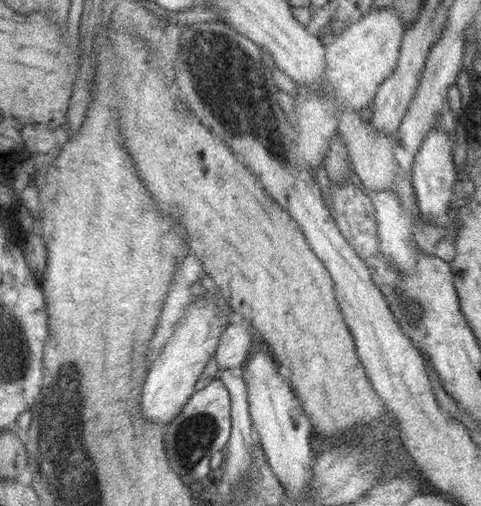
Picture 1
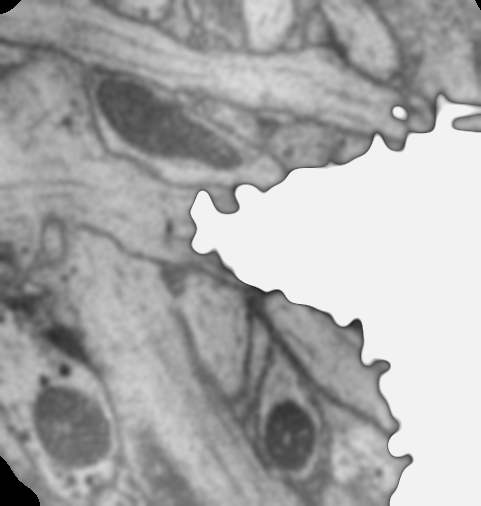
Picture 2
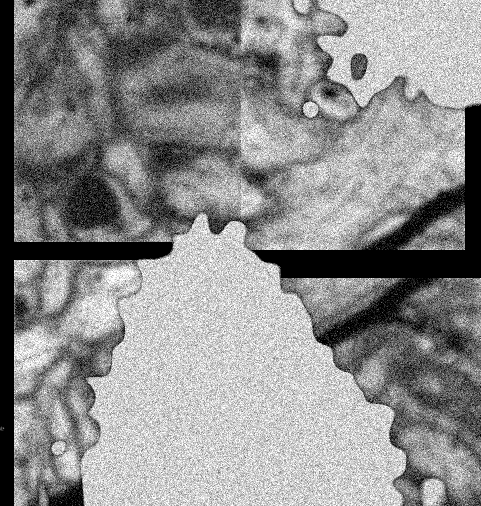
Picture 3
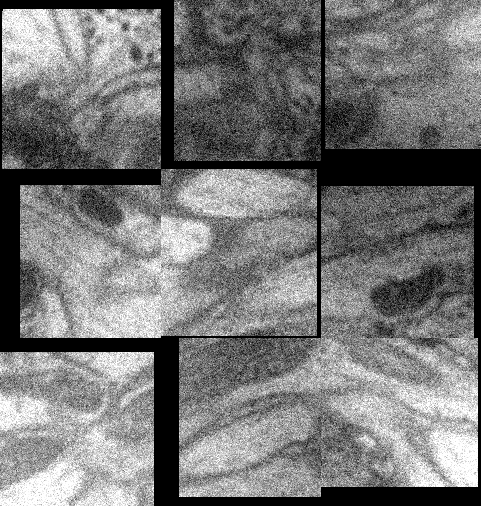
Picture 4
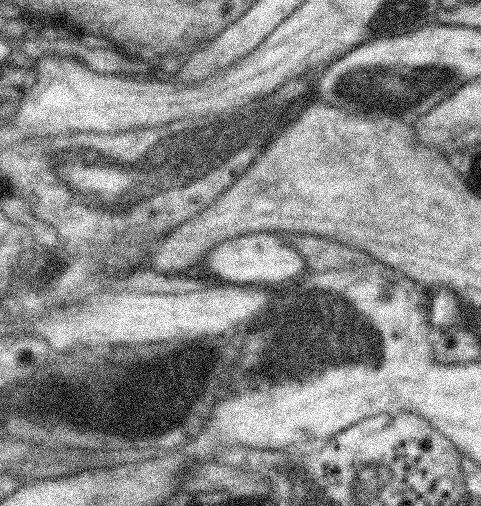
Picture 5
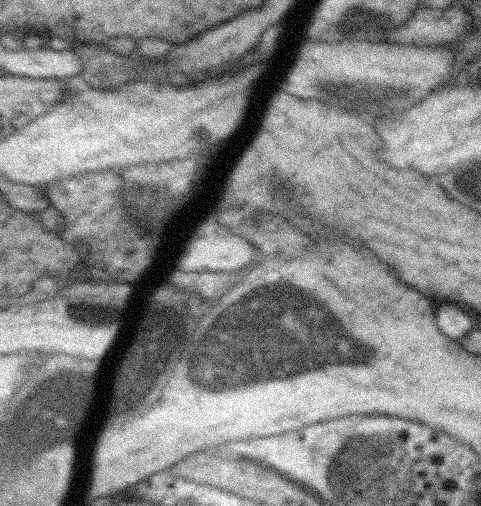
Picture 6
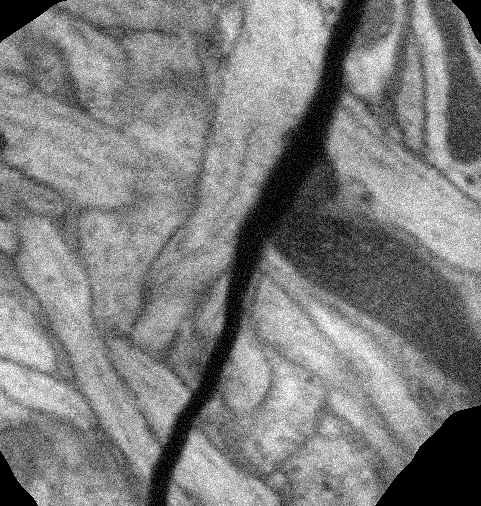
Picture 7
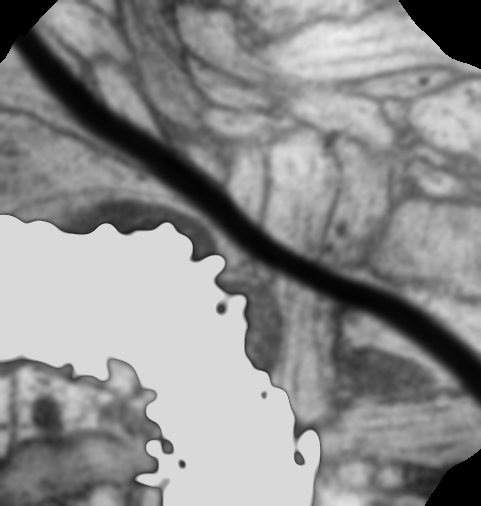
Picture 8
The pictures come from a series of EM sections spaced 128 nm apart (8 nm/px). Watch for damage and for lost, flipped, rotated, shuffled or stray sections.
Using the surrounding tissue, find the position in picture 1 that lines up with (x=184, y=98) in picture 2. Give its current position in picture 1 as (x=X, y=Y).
(x=268, y=66)

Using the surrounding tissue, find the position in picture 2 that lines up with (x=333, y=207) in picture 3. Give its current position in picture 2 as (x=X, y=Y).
(x=136, y=201)

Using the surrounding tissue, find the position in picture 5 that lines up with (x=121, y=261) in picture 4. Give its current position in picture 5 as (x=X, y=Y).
(x=372, y=230)

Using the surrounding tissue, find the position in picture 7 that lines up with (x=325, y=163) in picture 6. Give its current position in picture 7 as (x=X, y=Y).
(x=138, y=219)

